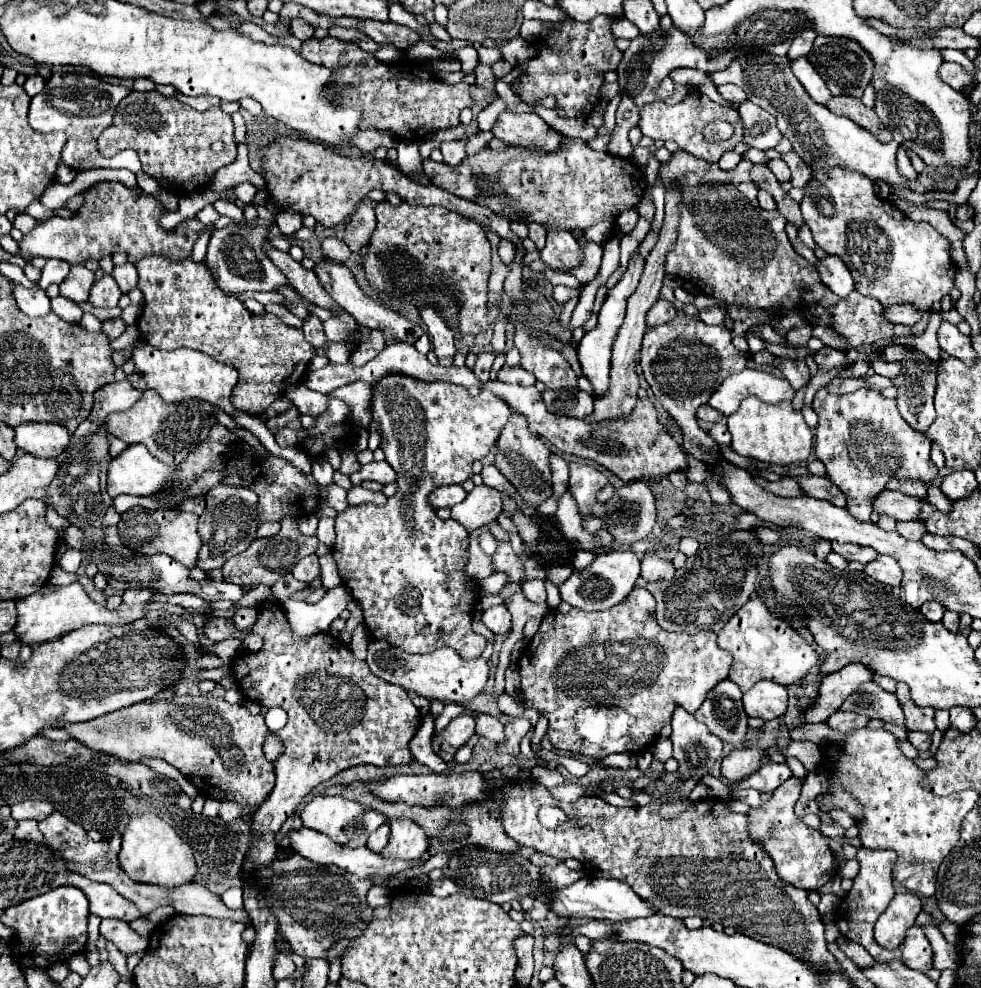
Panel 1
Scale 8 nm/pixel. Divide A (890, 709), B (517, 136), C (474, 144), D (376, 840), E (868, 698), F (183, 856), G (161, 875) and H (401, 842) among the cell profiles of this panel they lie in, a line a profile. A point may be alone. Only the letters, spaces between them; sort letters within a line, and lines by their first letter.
A E
B
C
D
F G
H

